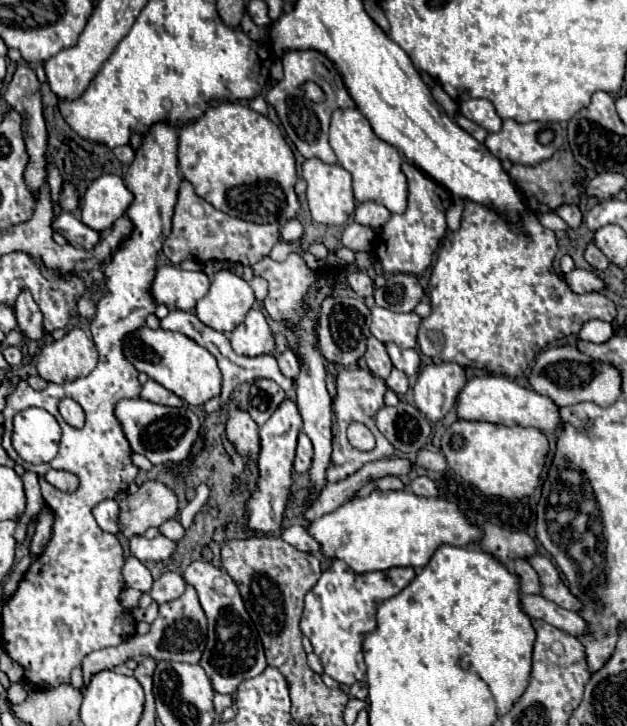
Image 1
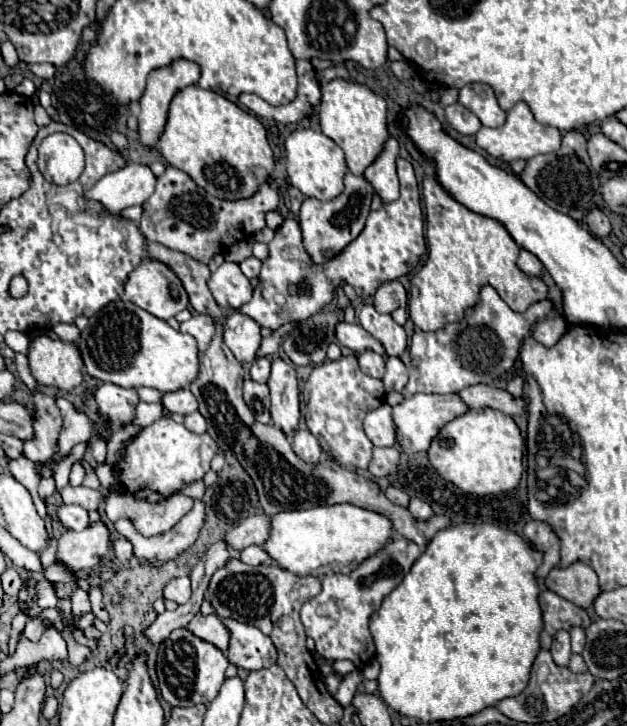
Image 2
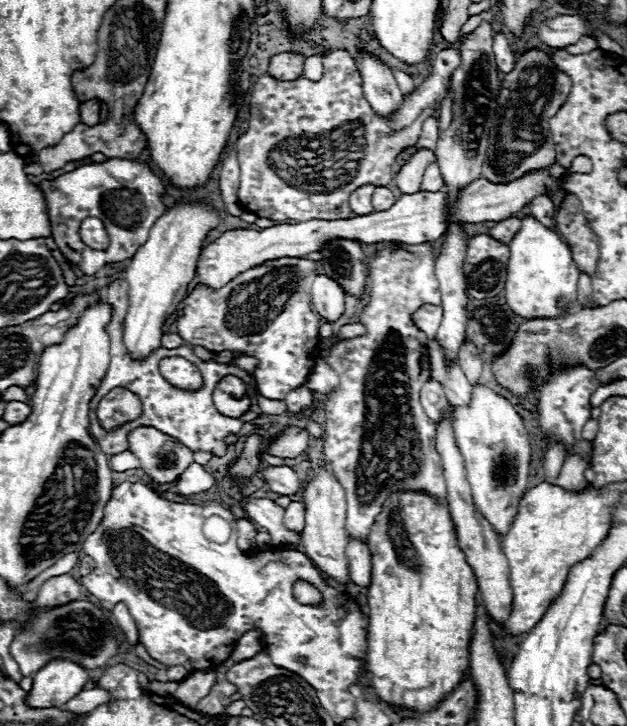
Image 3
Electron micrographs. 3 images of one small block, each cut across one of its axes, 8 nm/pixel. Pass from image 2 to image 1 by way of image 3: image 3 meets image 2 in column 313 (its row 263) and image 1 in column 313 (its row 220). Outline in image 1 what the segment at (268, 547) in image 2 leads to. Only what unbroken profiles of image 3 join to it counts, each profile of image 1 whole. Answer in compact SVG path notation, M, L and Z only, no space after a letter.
M376 490L366 498L352 498L336 512L330 512L308 526L308 534L320 544L326 558L346 562L354 572L388 570L392 566L424 568L442 544L468 546L480 538L480 528L472 524L454 504L440 498L422 498L408 490Z

